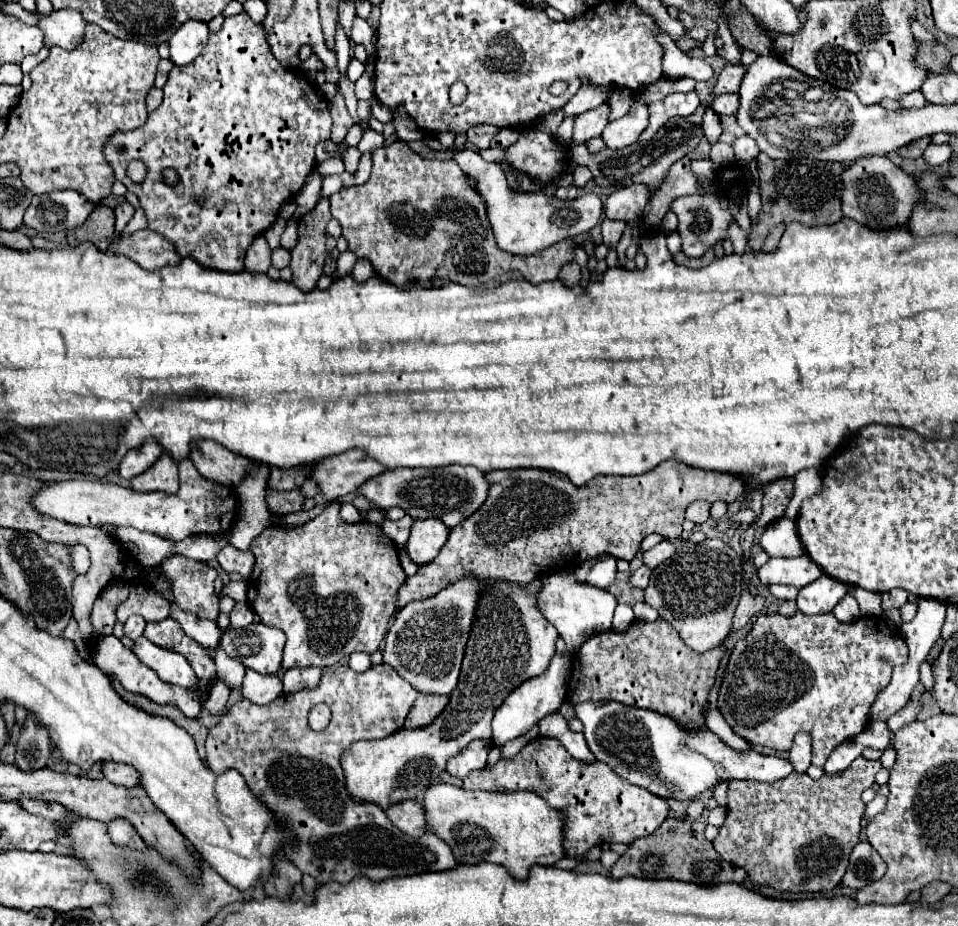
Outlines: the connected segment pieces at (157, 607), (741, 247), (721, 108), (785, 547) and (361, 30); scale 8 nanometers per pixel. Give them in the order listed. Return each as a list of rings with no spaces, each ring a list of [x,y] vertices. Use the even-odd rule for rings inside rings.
[[[132,583],[130,597],[118,607],[116,619],[126,623],[130,615],[148,615],[150,621],[154,619],[168,619],[170,617],[170,603],[160,593],[150,593],[148,587],[140,583]]]
[[[736,221],[729,225],[728,237],[732,242],[735,253],[742,254],[747,250],[748,232],[743,231]]]
[[[734,93],[734,95],[718,95],[714,99],[712,109],[718,115],[734,115],[734,113],[738,113],[738,93]]]
[[[780,517],[772,523],[768,523],[764,535],[760,537],[760,547],[770,555],[770,557],[798,557],[804,555],[798,531],[796,531],[796,521]]]
[[[358,15],[354,17],[352,29],[350,29],[350,41],[362,43],[362,45],[366,47],[368,55],[370,55],[372,61],[374,61],[374,53],[376,53],[376,31],[374,31],[364,19],[360,19]]]

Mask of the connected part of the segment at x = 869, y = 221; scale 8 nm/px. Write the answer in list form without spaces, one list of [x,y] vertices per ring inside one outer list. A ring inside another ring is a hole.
[[[878,155],[860,157],[858,161],[846,165],[840,177],[840,185],[842,185],[840,201],[844,217],[850,217],[872,229],[908,223],[914,201],[918,201],[918,191],[914,187],[912,177],[906,175],[900,167],[896,167],[890,159]]]

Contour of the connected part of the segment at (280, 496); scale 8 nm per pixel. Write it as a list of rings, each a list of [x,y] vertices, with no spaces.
[[[298,489],[290,491],[290,493],[276,493],[276,491],[266,491],[266,503],[268,509],[280,515],[288,515],[294,511],[300,511],[304,497],[300,497]]]

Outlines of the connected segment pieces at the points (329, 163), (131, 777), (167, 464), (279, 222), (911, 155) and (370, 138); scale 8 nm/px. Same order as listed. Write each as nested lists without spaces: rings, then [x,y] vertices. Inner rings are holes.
[[[340,143],[338,145],[340,149],[338,149],[338,153],[334,153],[330,159],[326,159],[324,163],[320,163],[316,169],[318,169],[318,173],[322,175],[322,177],[326,177],[326,175],[334,175],[334,173],[344,173],[344,161],[342,161],[342,153],[348,149],[348,145],[344,145],[344,143]]]
[[[102,763],[102,775],[120,787],[134,787],[138,783],[138,773],[134,767],[122,763]]]
[[[162,453],[158,457],[158,461],[146,469],[144,473],[140,473],[138,477],[134,477],[130,481],[132,489],[136,491],[162,491],[168,495],[174,495],[178,491],[178,467],[174,461],[170,461],[170,457],[166,457],[166,453]]]
[[[278,217],[276,221],[274,221],[274,225],[264,233],[264,237],[266,237],[266,241],[268,241],[268,245],[272,247],[272,249],[276,249],[278,245],[280,245],[280,237],[282,237],[282,233],[284,233],[284,229],[286,229],[286,219],[282,219],[282,217]]]
[[[924,137],[924,139],[918,139],[918,141],[912,141],[910,145],[904,145],[902,149],[898,149],[898,153],[902,157],[908,157],[908,159],[918,159],[922,157],[924,149],[930,145],[930,137]]]
[[[366,129],[362,141],[358,143],[358,149],[360,149],[360,153],[372,153],[374,149],[378,149],[382,145],[384,145],[384,137],[372,129]]]

